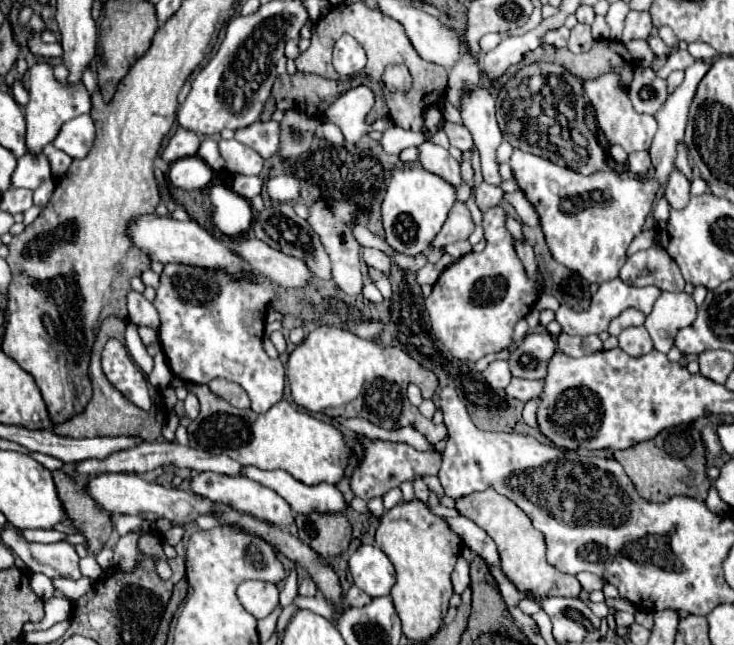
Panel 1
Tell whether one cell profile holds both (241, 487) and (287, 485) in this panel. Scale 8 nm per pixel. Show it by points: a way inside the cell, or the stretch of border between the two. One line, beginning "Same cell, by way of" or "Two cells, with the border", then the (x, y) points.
Two cells, with the border (242, 475), (280, 494), (281, 498), (284, 498), (287, 504), (291, 506), (291, 510), (295, 514)

